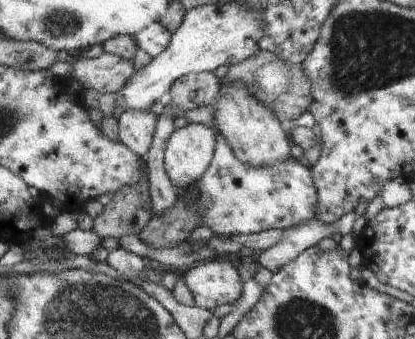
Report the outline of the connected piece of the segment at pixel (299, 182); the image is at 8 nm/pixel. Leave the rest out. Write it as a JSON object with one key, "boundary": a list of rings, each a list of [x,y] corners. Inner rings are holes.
{"boundary":[[[218,132],[213,163],[202,181],[188,186],[186,191],[201,194],[199,207],[203,208],[204,225],[215,235],[248,236],[268,229],[284,231],[316,219],[320,202],[312,172],[307,167],[308,164],[292,158],[270,167],[246,165],[237,158],[228,140]]]}

